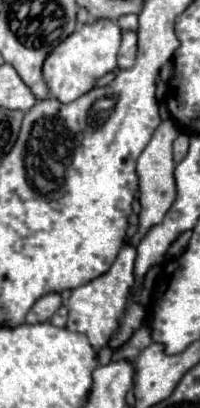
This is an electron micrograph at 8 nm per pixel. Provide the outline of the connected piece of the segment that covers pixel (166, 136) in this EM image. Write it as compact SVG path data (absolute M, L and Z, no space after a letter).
M166 119L158 125L152 141L146 145L146 149L142 151L142 155L138 157L138 167L136 167L136 173L140 177L140 205L142 205L142 211L140 211L140 229L138 233L134 235L129 243L136 247L138 241L142 239L142 235L156 223L162 223L164 215L168 213L168 209L172 207L174 199L176 199L176 183L174 183L174 159L172 159L172 141L180 135L176 123L172 119Z

